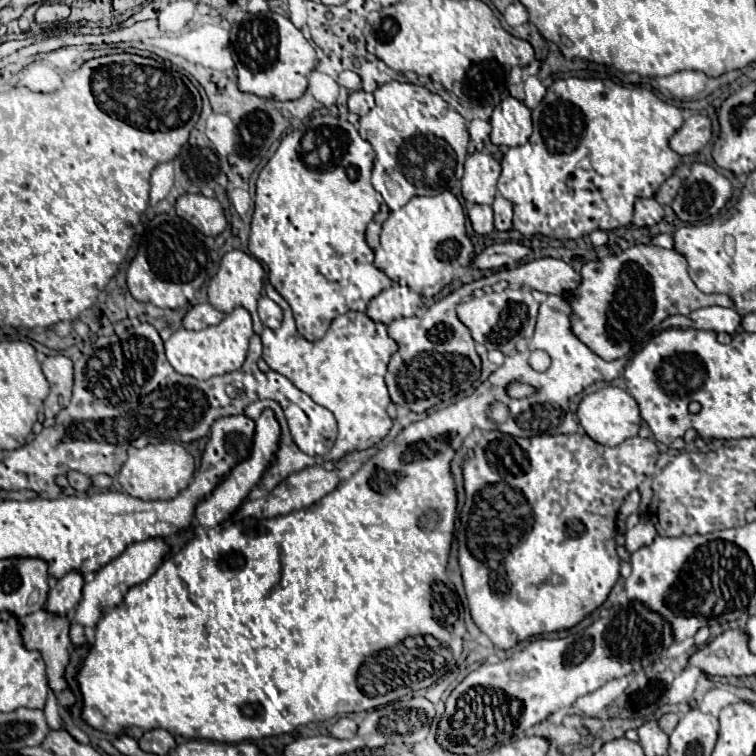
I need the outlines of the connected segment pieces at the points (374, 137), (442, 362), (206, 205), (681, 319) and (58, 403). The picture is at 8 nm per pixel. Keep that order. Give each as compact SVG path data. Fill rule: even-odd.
M388 82L374 92L376 106L360 118L360 136L372 144L376 150L372 186L382 194L390 210L402 208L414 196L436 196L444 190L452 190L462 180L462 164L466 160L468 132L466 120L452 110L438 94L432 94L424 86Z
M450 292L446 298L434 302L424 318L398 318L390 322L388 334L396 340L398 350L392 356L386 372L386 386L396 406L408 406L412 412L426 412L440 402L452 400L458 392L466 392L480 378L480 356L474 350L474 340L468 328L456 316L456 304L462 294ZM412 372L412 386L400 386Z
M184 194L176 200L176 214L206 236L218 236L226 228L226 216L216 198Z
M708 306L692 312L692 316L670 316L662 322L664 328L700 328L700 330L714 330L714 332L728 332L734 334L740 326L742 316L734 308L722 306Z
M58 354L48 356L42 362L42 372L50 384L50 394L44 400L44 408L54 416L70 404L72 396L72 360Z

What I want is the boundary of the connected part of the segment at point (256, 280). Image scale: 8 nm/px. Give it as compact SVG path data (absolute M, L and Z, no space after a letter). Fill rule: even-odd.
M232 250L232 252L224 254L224 258L220 262L220 270L216 272L216 276L208 284L208 300L220 312L232 312L238 306L246 308L252 314L254 333L261 335L264 325L260 322L257 307L260 292L262 292L262 280L264 280L262 264L254 256L248 256L248 254L240 252L240 250Z

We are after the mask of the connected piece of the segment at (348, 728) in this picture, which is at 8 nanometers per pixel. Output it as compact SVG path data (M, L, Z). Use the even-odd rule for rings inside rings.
M340 718L332 726L330 736L334 736L334 738L354 738L356 736L356 722L350 720L350 718Z

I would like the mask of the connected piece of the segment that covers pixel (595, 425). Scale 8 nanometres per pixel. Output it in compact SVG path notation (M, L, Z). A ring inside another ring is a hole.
M606 386L598 392L584 396L578 406L578 420L586 434L604 446L618 446L624 440L636 436L642 422L638 402L626 390L620 390L616 386Z

